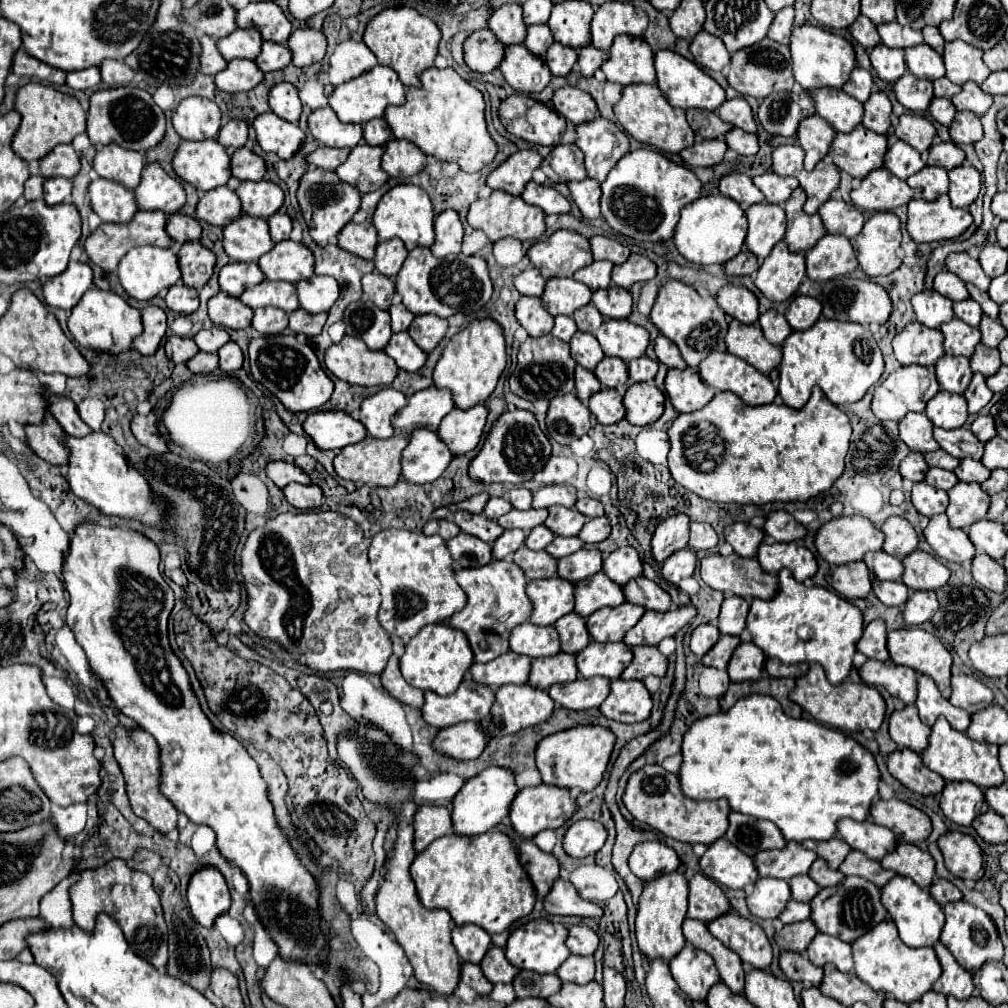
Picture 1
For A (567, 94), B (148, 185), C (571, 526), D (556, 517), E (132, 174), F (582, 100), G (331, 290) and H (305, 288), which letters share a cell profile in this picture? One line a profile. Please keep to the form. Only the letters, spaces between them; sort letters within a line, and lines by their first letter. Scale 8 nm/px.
A F
B
C D
E
G H

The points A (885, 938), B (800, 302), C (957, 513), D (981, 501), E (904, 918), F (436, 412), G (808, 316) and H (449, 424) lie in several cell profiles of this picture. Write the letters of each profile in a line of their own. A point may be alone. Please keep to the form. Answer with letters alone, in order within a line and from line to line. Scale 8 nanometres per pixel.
A
B G
C D
E
F
H

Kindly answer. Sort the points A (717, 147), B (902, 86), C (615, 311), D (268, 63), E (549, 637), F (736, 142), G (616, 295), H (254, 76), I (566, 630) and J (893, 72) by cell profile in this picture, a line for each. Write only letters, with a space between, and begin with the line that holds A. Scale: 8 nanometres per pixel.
A
B
C G
D
E
F
H
I
J

